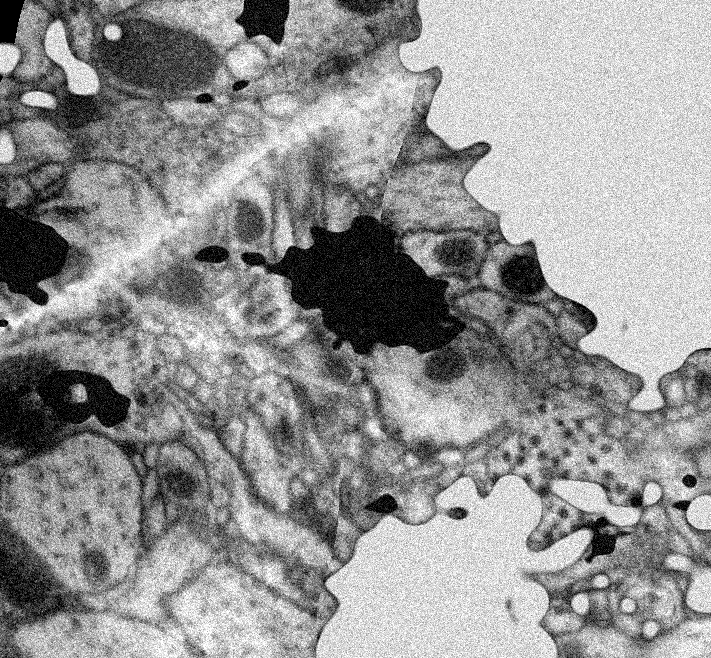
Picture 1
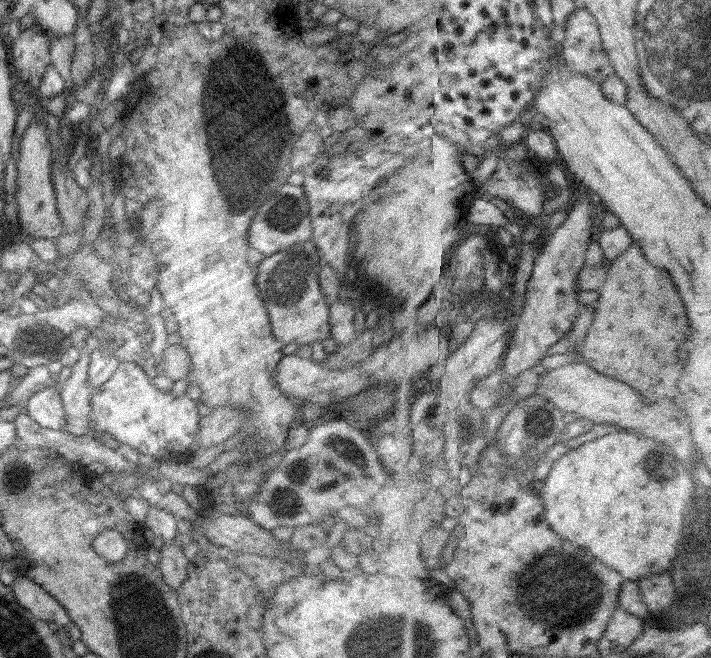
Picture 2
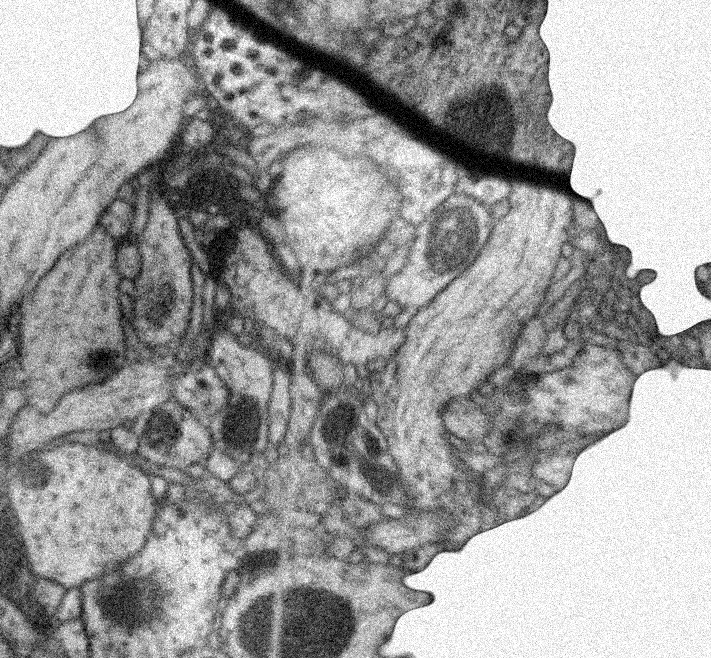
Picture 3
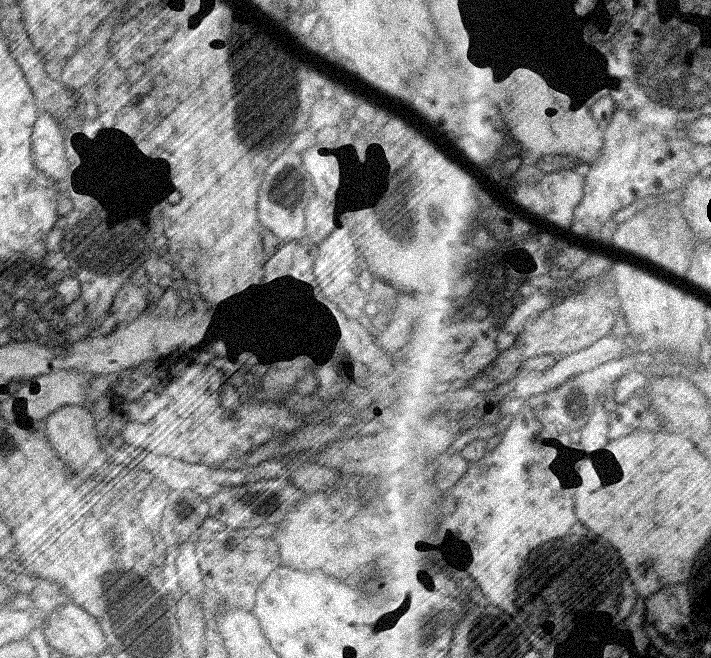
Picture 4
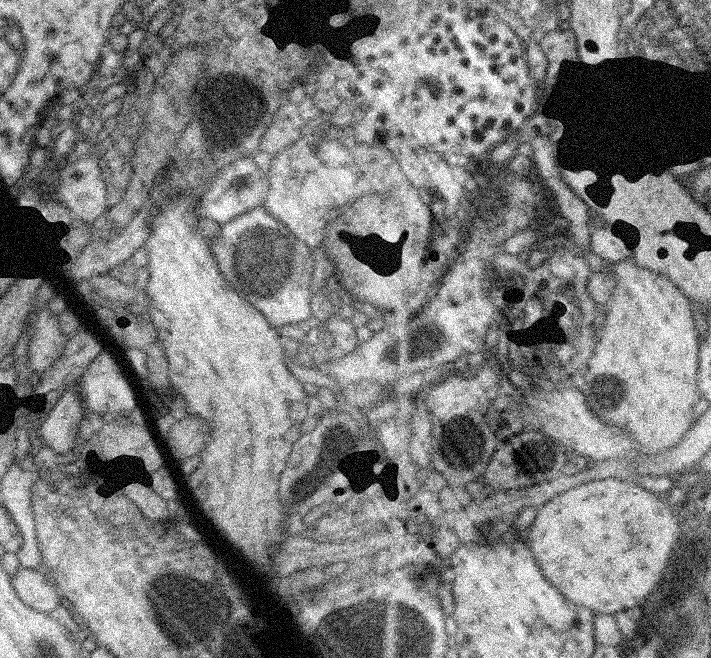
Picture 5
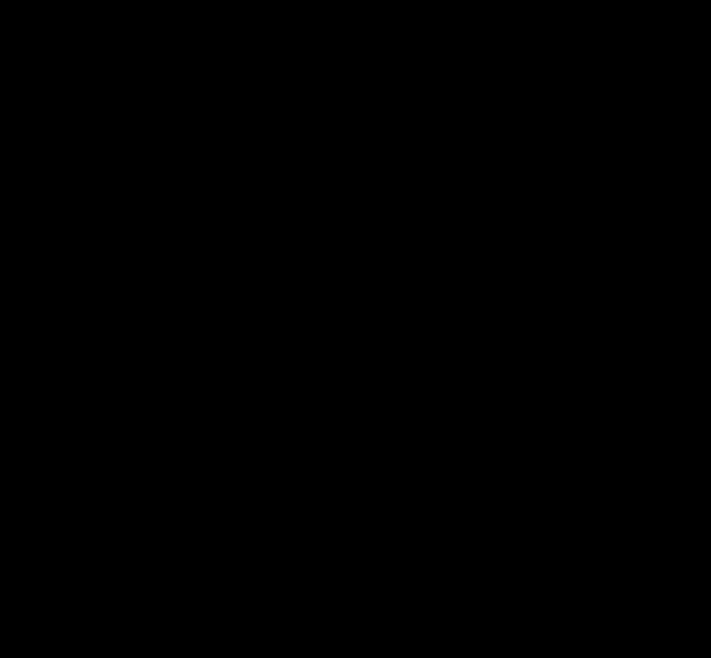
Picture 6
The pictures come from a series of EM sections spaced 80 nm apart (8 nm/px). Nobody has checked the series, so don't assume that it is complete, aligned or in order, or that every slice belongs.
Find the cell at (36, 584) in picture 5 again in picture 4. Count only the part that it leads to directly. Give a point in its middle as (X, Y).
(67, 629)

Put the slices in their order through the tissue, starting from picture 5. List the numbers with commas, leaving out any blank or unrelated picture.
5, 3, 2, 1, 4

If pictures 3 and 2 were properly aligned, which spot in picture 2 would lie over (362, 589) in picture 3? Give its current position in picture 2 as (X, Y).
(334, 608)

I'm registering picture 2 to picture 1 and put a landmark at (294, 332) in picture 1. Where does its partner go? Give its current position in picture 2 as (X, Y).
(359, 419)

